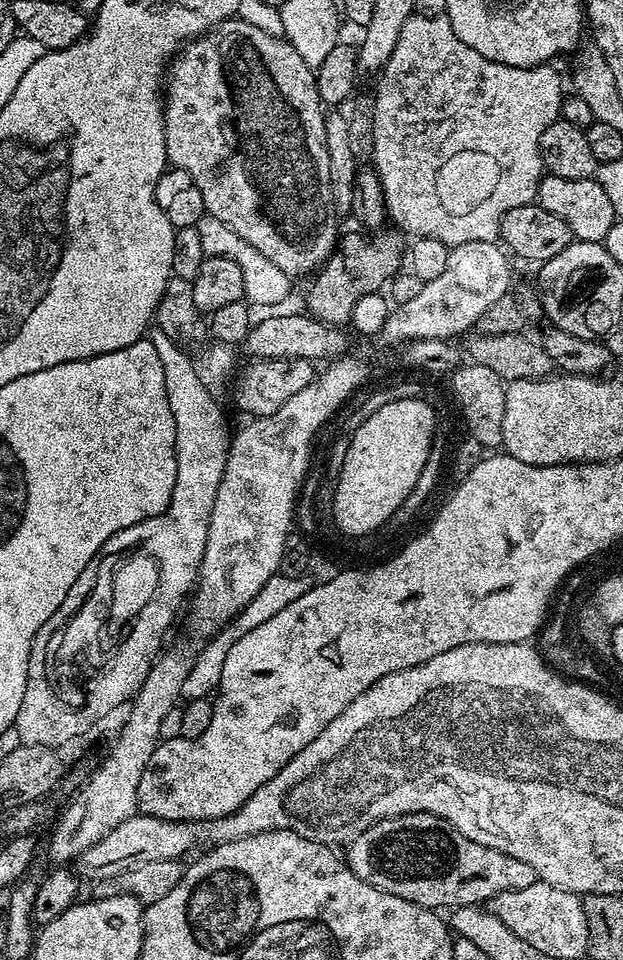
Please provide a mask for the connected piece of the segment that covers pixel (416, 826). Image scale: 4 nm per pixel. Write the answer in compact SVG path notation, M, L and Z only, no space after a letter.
M408 812L403 816L402 824L404 832L400 828L394 829L393 832L384 832L380 836L380 845L357 843L352 846L357 848L349 847L348 856L346 855L348 867L354 870L354 874L358 874L358 878L390 894L398 894L398 898L406 898L423 908L451 910L483 905L498 894L510 890L526 890L526 886L536 883L538 879L535 870L526 866L526 862L518 862L518 858L502 854L502 850L487 848L466 838L453 824L447 824L441 816L432 816L428 812Z

